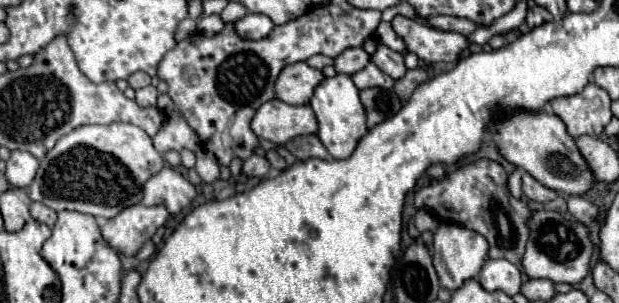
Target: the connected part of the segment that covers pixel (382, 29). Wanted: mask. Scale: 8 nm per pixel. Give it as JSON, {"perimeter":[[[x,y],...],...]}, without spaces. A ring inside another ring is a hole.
{"perimeter":[[[381,21],[377,29],[377,41],[391,47],[393,51],[399,51],[399,53],[405,51],[405,43],[401,41],[401,37],[397,37],[397,33],[393,33],[393,27],[387,21]]]}

